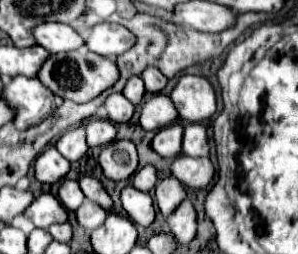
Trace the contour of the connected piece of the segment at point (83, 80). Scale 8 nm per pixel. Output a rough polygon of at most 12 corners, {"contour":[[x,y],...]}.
{"contour":[[86,47],[52,53],[38,79],[86,103],[118,81],[114,61]]}

